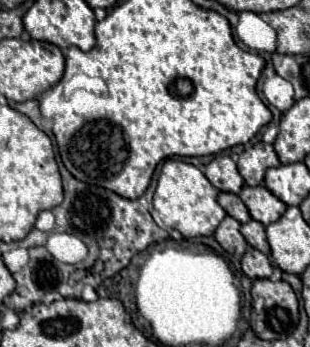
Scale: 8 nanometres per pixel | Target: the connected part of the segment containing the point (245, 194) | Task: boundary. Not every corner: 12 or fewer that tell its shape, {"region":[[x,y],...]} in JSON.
{"region":[[243,186],[239,198],[251,218],[265,226],[279,220],[287,204],[265,186]]}

